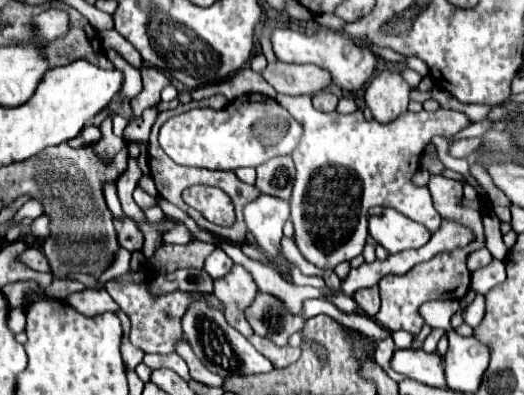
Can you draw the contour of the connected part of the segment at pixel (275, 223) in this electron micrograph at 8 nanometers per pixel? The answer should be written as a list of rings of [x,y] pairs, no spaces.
[[[260,195],[244,207],[244,221],[256,239],[256,247],[278,265],[286,263],[280,245],[286,219],[290,219],[290,205],[288,201],[278,201],[276,197]]]

